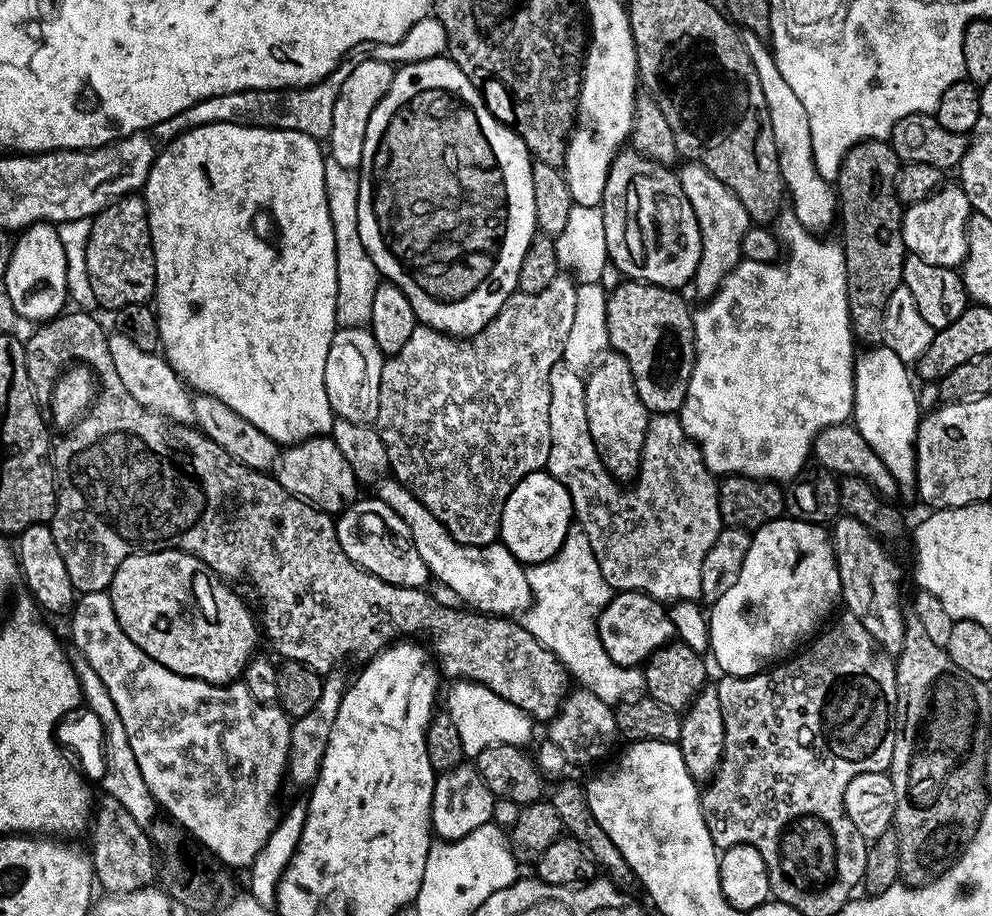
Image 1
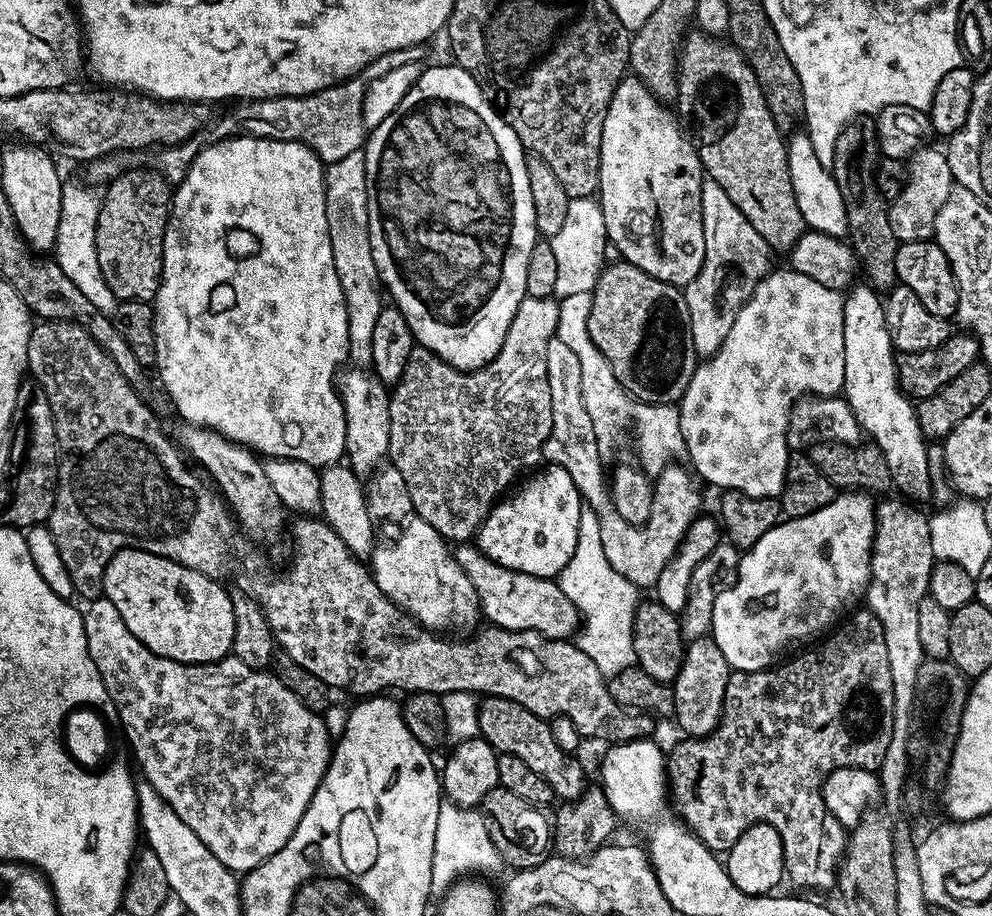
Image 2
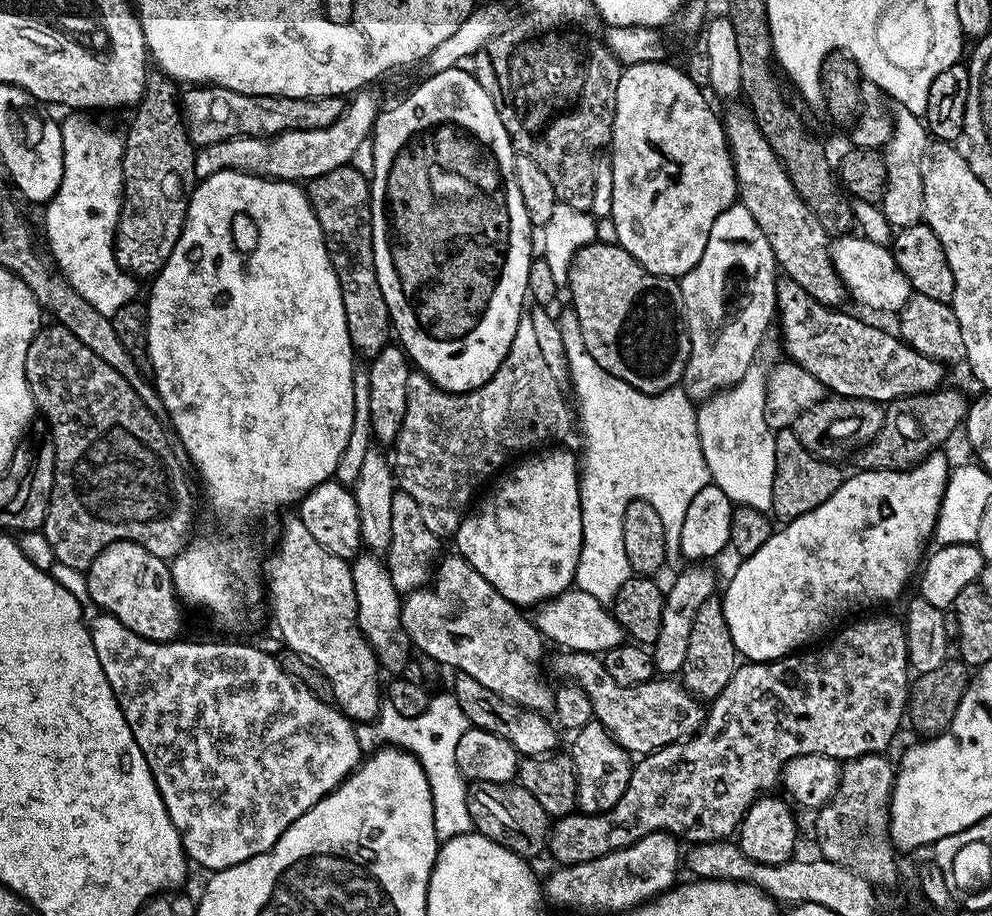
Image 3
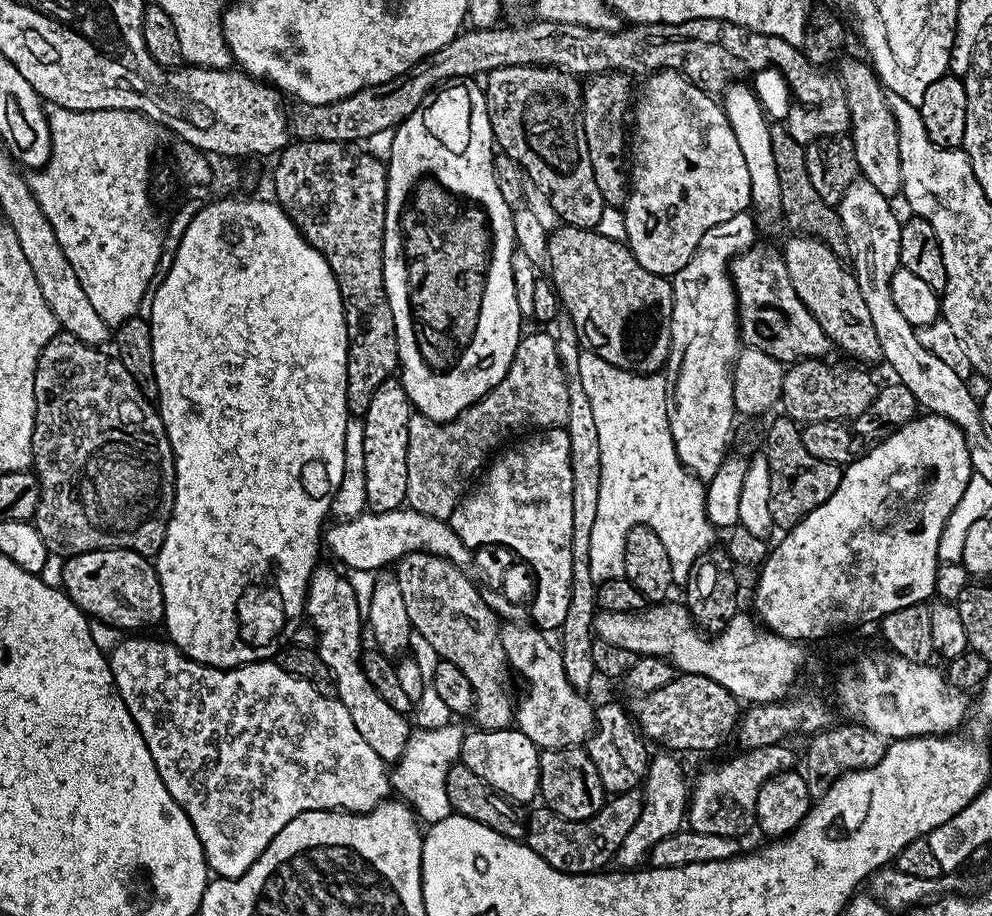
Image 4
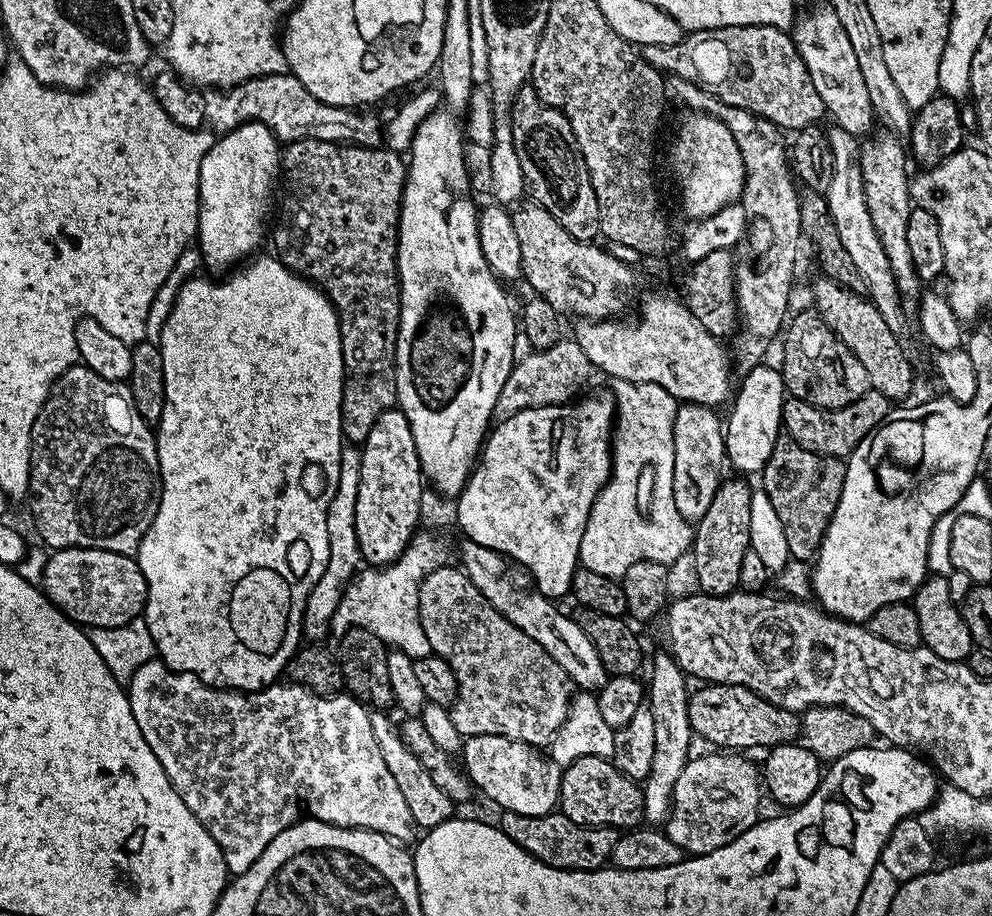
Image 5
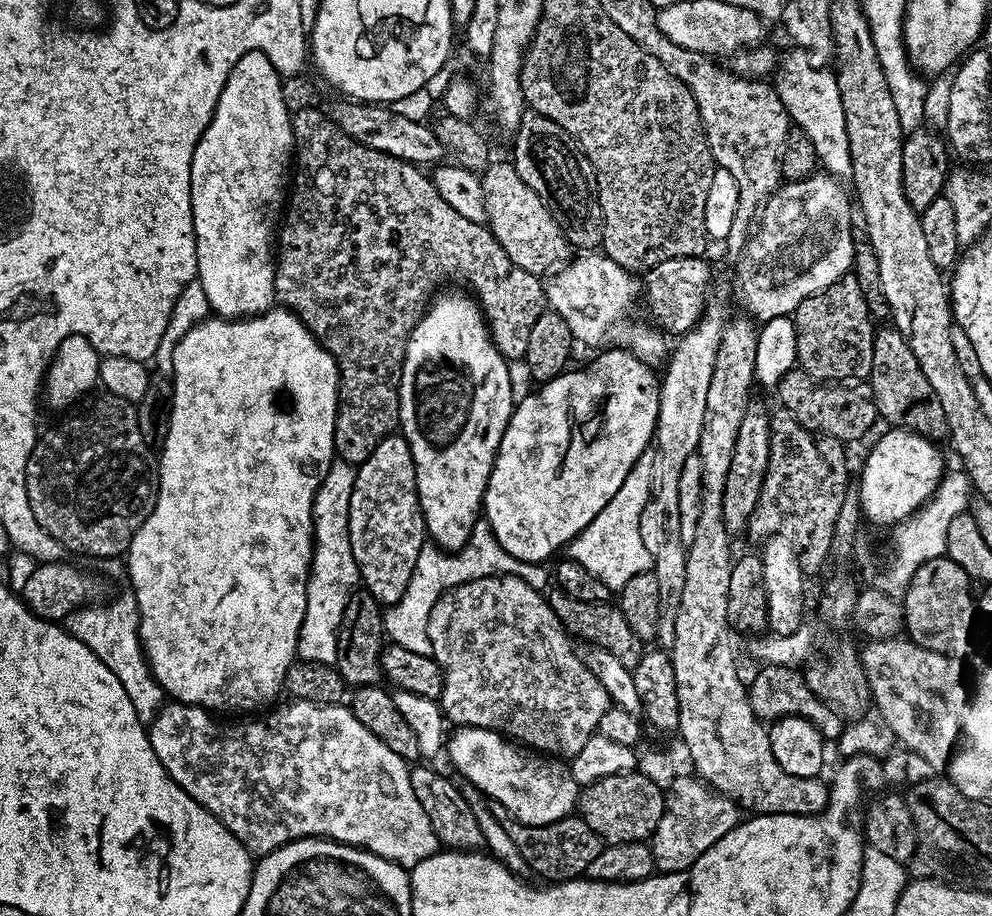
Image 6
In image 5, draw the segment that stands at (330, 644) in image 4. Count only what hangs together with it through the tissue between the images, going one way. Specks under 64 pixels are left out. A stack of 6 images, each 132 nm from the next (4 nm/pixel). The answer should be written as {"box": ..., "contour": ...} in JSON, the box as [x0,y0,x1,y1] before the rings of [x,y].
{"box":[370,710,454,830],"contour":[[[384,710],[373,711],[370,715],[370,726],[374,730],[374,739],[378,741],[378,750],[382,750],[386,770],[390,770],[390,775],[394,777],[394,782],[398,785],[406,807],[410,809],[410,818],[420,830],[427,830],[453,819],[454,805],[452,800],[446,798],[443,790],[431,780],[430,774],[426,774],[422,762],[418,762],[418,758],[414,758],[410,746],[406,746],[406,742],[400,737],[397,721],[392,721],[388,715],[389,713]]]}

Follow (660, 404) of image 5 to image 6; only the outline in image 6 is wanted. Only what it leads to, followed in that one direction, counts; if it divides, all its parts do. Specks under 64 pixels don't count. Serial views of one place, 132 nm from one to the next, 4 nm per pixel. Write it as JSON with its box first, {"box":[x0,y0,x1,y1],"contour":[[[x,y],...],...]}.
{"box":[566,454,654,590],"contour":[[[645,454],[638,458],[638,462],[632,468],[632,473],[622,482],[618,494],[606,502],[606,506],[598,514],[594,522],[586,530],[568,545],[566,552],[573,560],[580,560],[582,566],[594,574],[594,578],[602,578],[606,586],[613,590],[619,590],[634,578],[634,574],[642,574],[651,569],[652,559],[642,546],[642,534],[640,533],[640,519],[642,510],[647,506],[652,496],[654,487],[654,460],[651,455]]]}

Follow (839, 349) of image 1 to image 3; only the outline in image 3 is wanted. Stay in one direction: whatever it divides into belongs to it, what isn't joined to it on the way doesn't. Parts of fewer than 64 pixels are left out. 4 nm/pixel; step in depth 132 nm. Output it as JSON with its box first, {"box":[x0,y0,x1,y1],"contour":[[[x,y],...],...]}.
{"box":[695,366,776,512],"contour":[[[753,366],[746,370],[746,374],[734,387],[717,392],[695,409],[696,433],[700,439],[702,454],[706,458],[711,483],[717,484],[726,494],[726,498],[732,500],[733,505],[753,508],[759,512],[768,512],[771,509],[772,491],[774,490],[774,442],[776,437],[773,429],[768,427],[768,418],[764,411],[768,377],[767,371],[763,372],[760,366]]]}

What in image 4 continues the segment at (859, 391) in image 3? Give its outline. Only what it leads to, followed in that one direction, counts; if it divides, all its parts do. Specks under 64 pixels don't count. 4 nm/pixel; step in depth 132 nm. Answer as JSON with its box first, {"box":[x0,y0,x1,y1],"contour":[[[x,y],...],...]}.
{"box":[730,242,834,366],"contour":[[[757,242],[730,264],[743,343],[762,350],[762,354],[770,354],[770,358],[785,366],[791,366],[798,360],[827,357],[827,352],[833,351],[834,345],[822,326],[818,326],[814,314],[806,310],[802,298],[798,298],[798,290],[794,290],[794,282],[790,282],[790,270],[786,270],[783,251],[772,244],[775,243]]]}

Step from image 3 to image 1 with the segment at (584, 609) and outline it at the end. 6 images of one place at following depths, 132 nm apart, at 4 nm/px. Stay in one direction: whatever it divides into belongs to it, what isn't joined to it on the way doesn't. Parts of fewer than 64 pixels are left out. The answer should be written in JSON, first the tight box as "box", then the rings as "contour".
{"box":[378,478,532,618],"contour":[[[384,478],[379,481],[378,498],[390,506],[406,522],[412,535],[412,544],[422,554],[422,562],[426,562],[429,573],[436,576],[463,602],[469,609],[493,616],[505,618],[515,617],[528,611],[532,604],[532,591],[525,565],[510,554],[506,545],[499,542],[474,546],[460,544],[449,534],[446,526],[426,510],[426,506],[412,491],[404,487],[395,478]]]}

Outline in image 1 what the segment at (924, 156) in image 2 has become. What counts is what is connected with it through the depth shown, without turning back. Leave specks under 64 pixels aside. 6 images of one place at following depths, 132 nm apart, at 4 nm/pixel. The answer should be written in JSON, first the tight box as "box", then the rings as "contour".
{"box":[902,182,974,269],"contour":[[[948,182],[939,188],[930,198],[922,198],[922,202],[909,204],[902,212],[902,238],[905,249],[918,258],[926,258],[926,262],[934,262],[934,266],[946,266],[959,269],[968,256],[968,218],[974,209],[963,188]]]}

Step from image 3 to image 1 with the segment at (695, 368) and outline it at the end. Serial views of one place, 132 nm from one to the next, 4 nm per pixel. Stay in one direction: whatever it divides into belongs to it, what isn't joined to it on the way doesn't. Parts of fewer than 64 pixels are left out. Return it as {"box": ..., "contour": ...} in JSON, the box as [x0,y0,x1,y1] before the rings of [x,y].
{"box":[678,162,750,298],"contour":[[[688,162],[683,165],[684,169],[679,169],[678,175],[682,182],[682,190],[686,194],[686,198],[690,198],[690,206],[694,206],[694,214],[698,218],[698,226],[700,227],[700,237],[702,238],[702,254],[700,261],[696,267],[694,277],[694,285],[701,292],[701,297],[707,298],[715,294],[720,289],[720,284],[736,269],[737,264],[742,259],[740,247],[744,241],[744,235],[748,233],[750,221],[746,210],[742,206],[742,202],[738,202],[738,198],[728,187],[722,182],[718,182],[718,178],[714,178],[714,174],[710,174],[710,170],[706,170],[704,164]]]}

